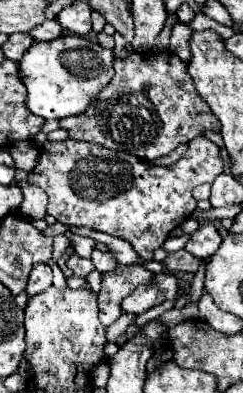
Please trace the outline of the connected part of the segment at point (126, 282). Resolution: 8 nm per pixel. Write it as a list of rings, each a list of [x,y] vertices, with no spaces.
[[[140,263],[136,265],[118,265],[116,271],[102,273],[102,287],[98,293],[100,303],[100,321],[102,325],[112,325],[120,317],[120,303],[130,295],[138,285],[152,283],[154,275]]]

